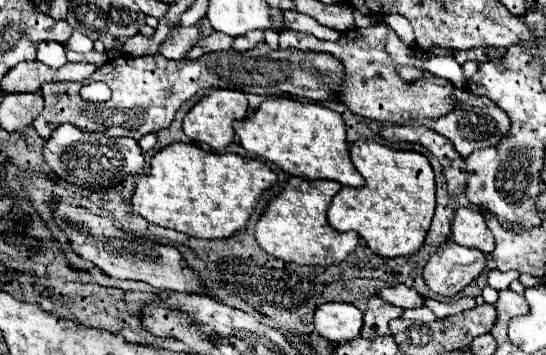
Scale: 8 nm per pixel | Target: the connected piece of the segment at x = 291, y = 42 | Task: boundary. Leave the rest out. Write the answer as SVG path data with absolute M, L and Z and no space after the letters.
M374 24L368 28L354 28L344 32L336 42L318 40L312 34L302 34L296 30L282 30L280 32L280 48L288 50L302 50L302 52L324 52L330 56L336 56L344 64L344 82L336 90L338 100L346 104L354 114L376 120L376 122L388 122L388 124L402 124L412 122L418 118L440 118L450 112L452 106L456 106L456 100L452 98L454 86L438 76L432 76L430 72L424 74L422 80L416 80L412 84L406 84L398 78L392 58L388 58L388 52L384 52L384 40L388 34L386 24Z

